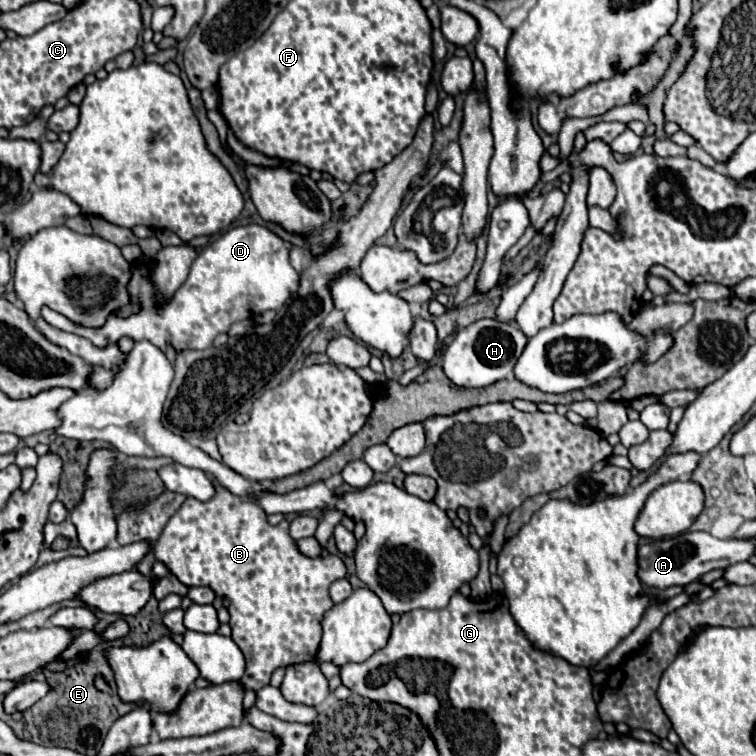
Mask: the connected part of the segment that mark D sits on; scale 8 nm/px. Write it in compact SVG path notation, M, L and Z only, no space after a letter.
M260 224L238 226L216 236L214 242L200 250L192 262L188 280L166 300L158 298L156 286L150 278L150 268L146 264L134 266L130 270L132 276L128 280L128 294L130 302L140 306L136 314L124 318L120 310L116 310L100 328L80 326L48 306L42 308L40 316L50 326L60 328L62 332L84 336L98 348L106 348L108 344L116 344L122 336L128 336L134 342L150 340L162 352L168 346L172 346L176 352L206 350L214 338L222 332L228 332L234 322L254 318L266 310L280 310L292 292L298 290L300 274L290 264L290 250L290 242L282 240L278 234Z

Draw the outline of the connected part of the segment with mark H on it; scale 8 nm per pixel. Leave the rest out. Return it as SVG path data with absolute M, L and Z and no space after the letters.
M484 318L478 322L472 322L470 326L462 328L454 340L448 344L444 358L442 358L442 370L444 374L458 386L468 388L484 388L488 384L494 384L496 380L508 378L514 370L516 360L524 352L528 344L528 338L520 332L514 324L504 324L492 318Z

